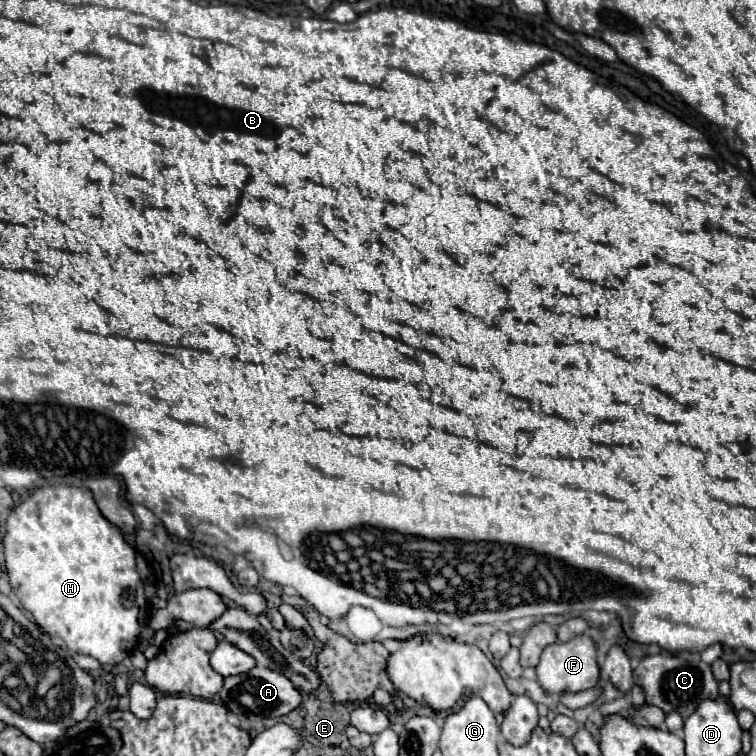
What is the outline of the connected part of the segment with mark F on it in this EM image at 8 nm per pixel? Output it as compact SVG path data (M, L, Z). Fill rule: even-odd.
M579 634L567 642L555 642L547 646L537 664L537 680L549 694L561 692L581 692L597 686L599 682L599 652L593 638Z

